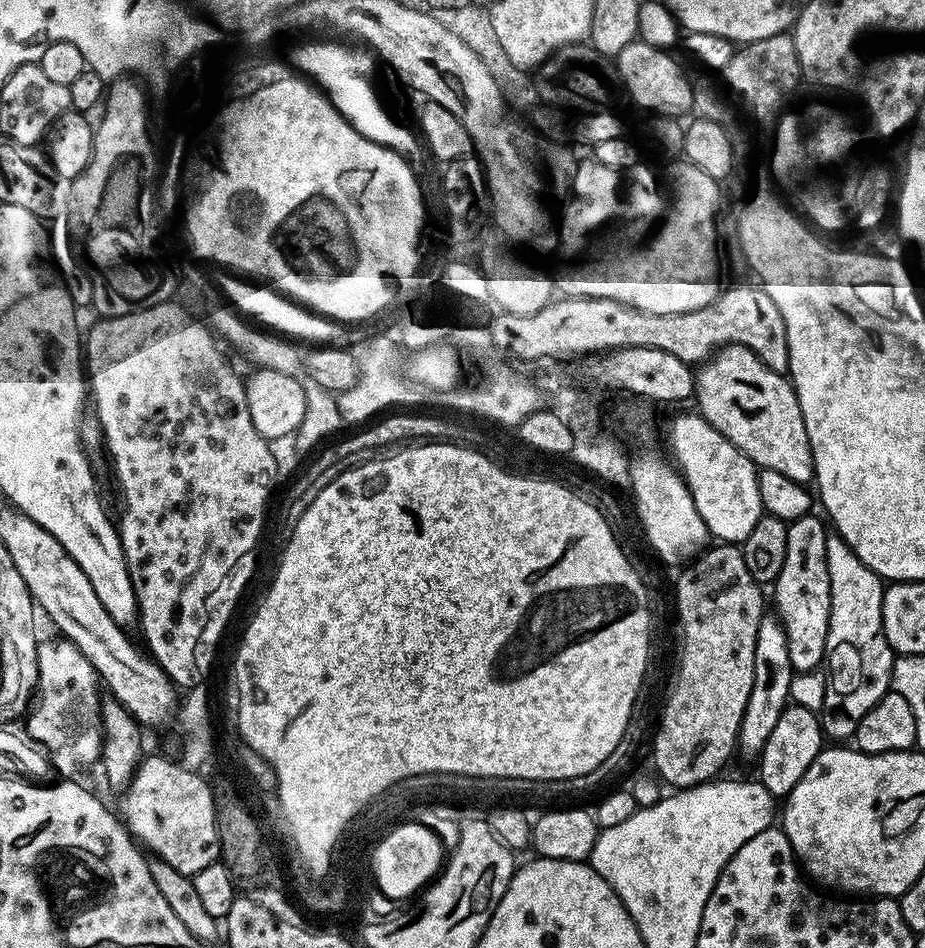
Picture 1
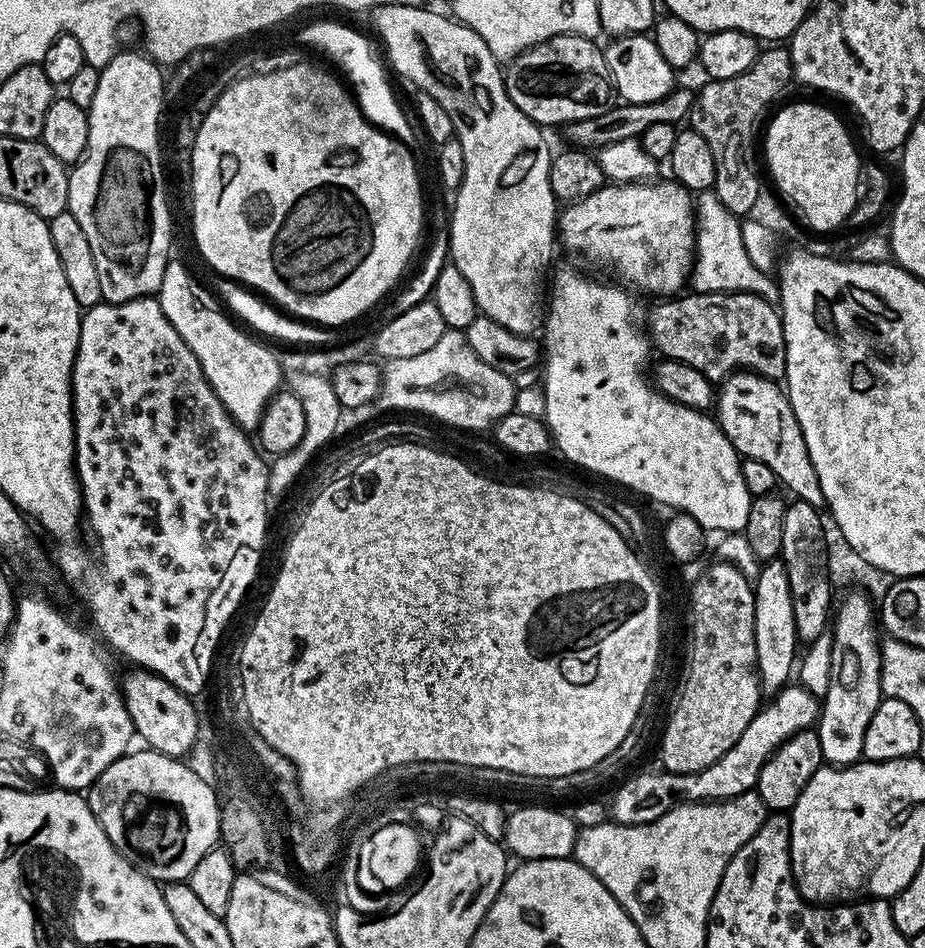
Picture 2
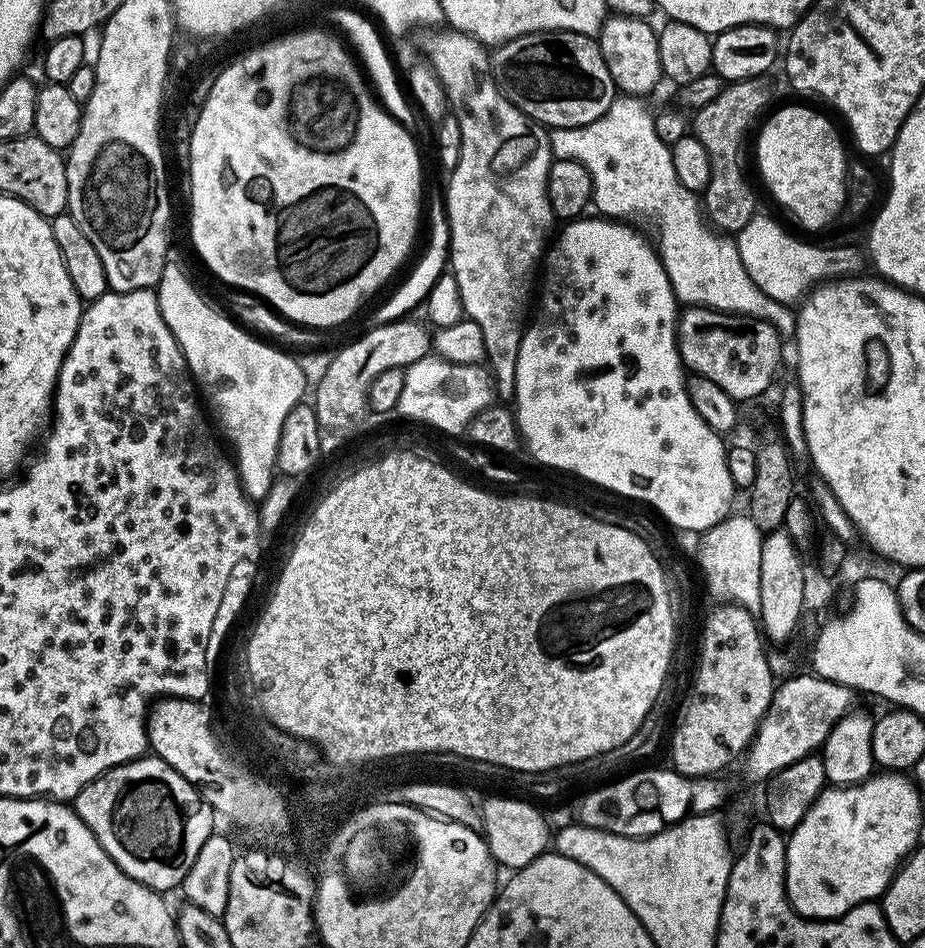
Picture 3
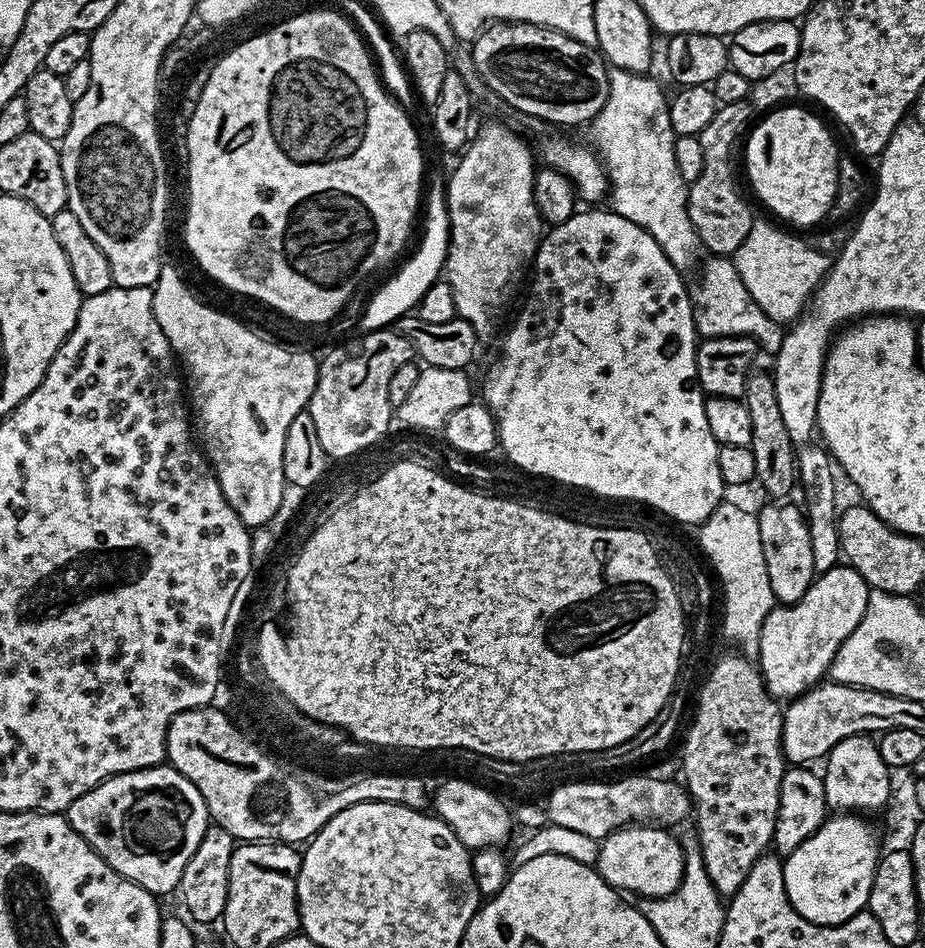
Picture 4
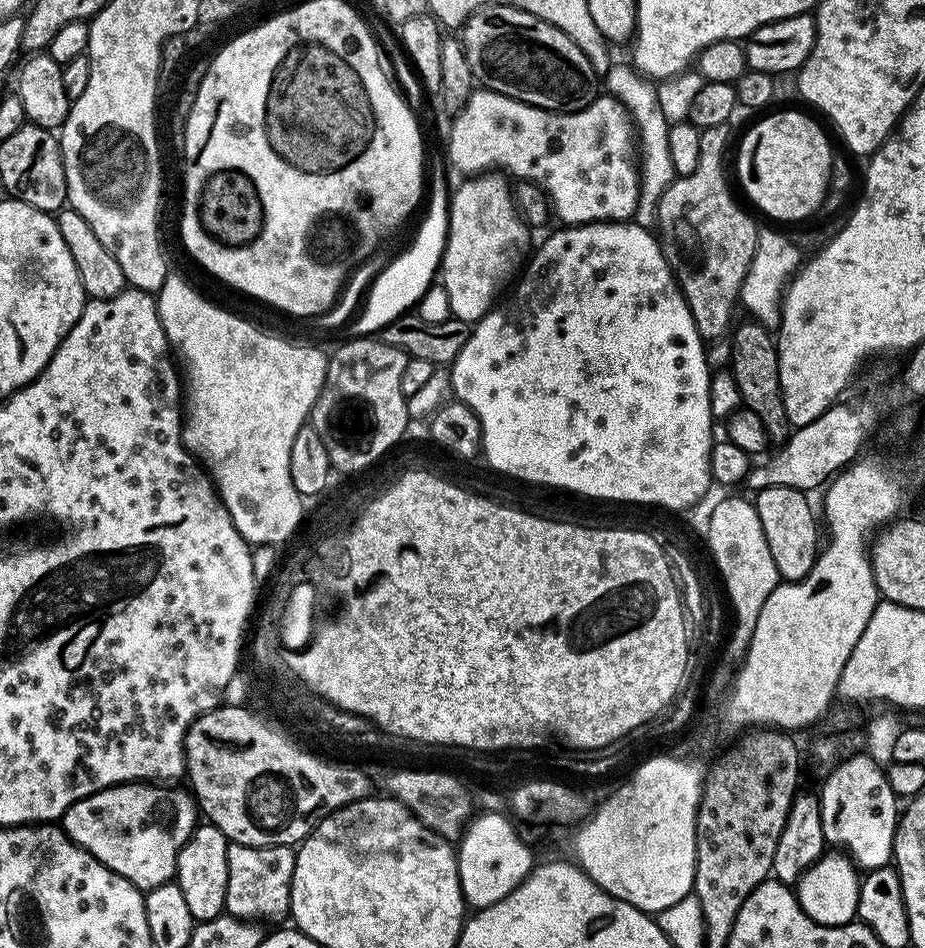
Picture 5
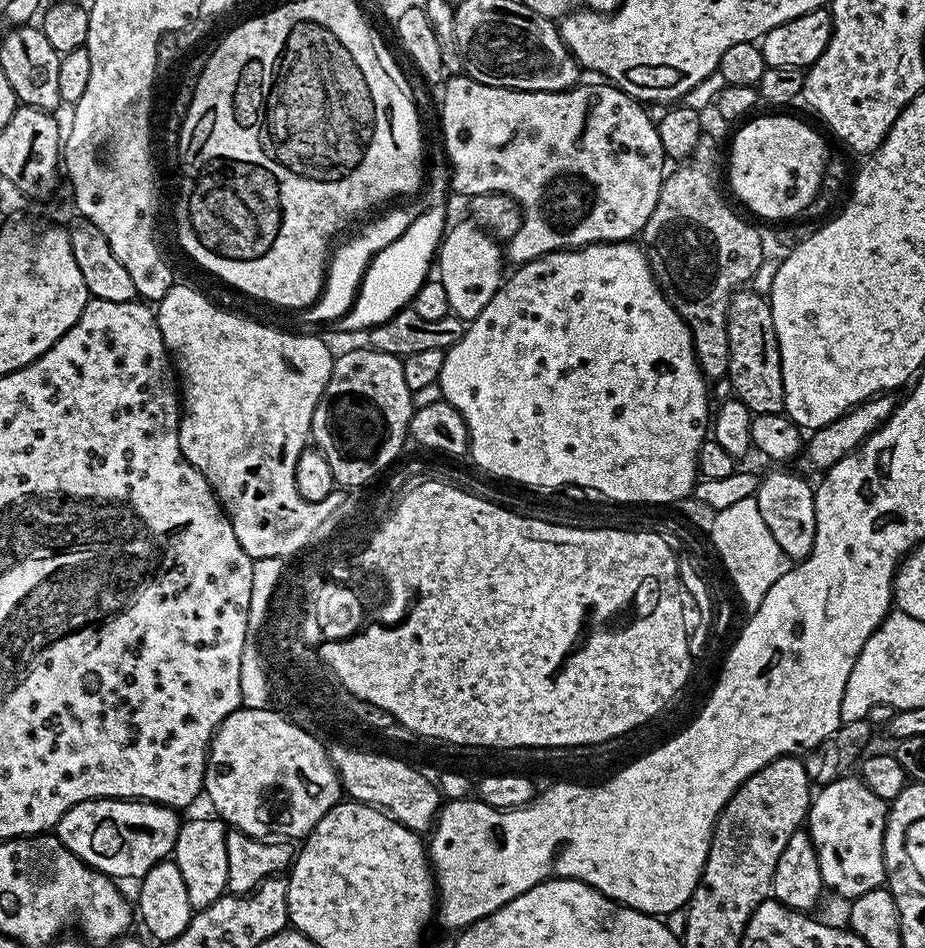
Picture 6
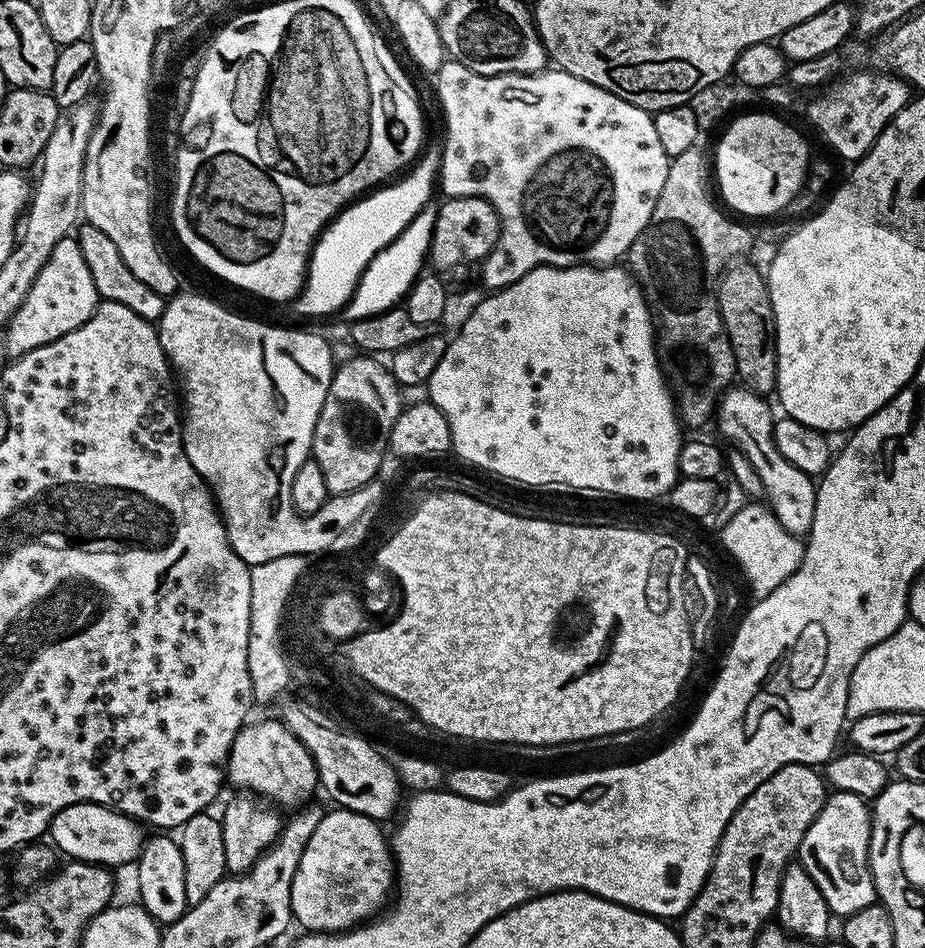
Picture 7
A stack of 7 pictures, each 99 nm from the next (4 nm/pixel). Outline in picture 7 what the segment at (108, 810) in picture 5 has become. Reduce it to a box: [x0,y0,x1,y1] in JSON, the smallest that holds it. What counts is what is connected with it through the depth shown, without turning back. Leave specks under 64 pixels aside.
[47,804,146,866]

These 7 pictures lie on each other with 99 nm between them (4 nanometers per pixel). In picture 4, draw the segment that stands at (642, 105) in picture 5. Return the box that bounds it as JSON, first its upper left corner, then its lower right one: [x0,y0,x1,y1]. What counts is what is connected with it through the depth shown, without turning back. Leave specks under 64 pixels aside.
[586,68,702,274]

